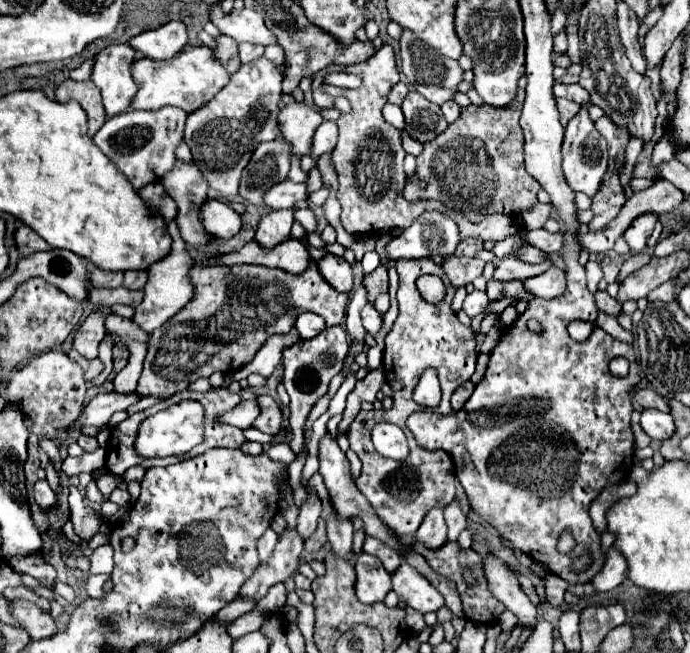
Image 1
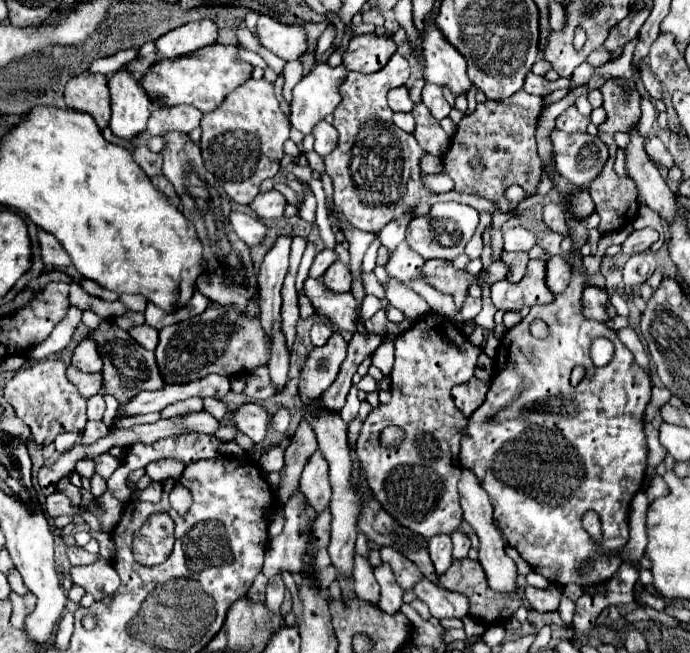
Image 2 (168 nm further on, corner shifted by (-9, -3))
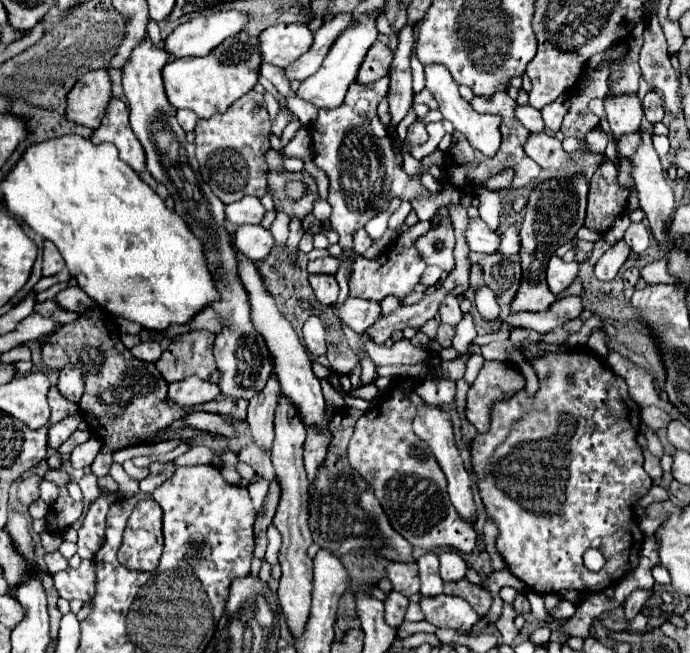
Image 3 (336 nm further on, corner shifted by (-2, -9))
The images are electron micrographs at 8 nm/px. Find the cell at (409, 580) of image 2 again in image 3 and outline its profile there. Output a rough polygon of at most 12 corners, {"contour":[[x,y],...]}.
{"contour":[[387,564],[393,590],[403,596],[419,592],[417,564]]}

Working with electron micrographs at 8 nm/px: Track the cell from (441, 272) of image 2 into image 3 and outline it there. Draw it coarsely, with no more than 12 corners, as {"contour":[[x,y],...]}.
{"contour":[[417,222],[377,258],[351,260],[349,296],[405,300],[427,270]]}

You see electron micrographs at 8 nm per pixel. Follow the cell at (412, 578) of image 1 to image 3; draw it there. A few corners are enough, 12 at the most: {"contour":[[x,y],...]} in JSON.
{"contour":[[423,596],[425,620],[469,632],[479,616],[457,596]]}

